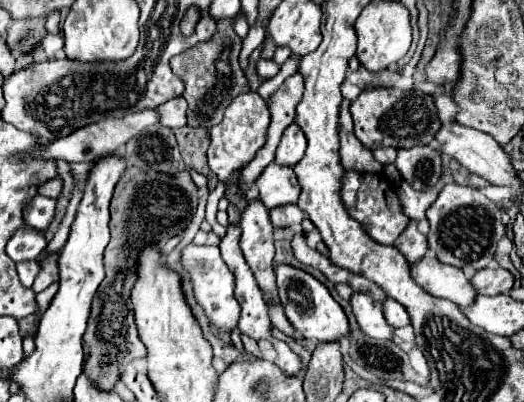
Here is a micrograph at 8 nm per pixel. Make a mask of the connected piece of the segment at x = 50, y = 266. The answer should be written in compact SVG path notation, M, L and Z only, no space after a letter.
M41 253L39 255L39 261L41 261L41 271L39 271L39 275L35 277L35 283L33 283L33 291L35 293L39 293L39 291L43 291L49 283L53 283L53 281L57 281L57 265L55 265L55 261L57 261L57 253L53 253L53 255L45 255L45 253Z

